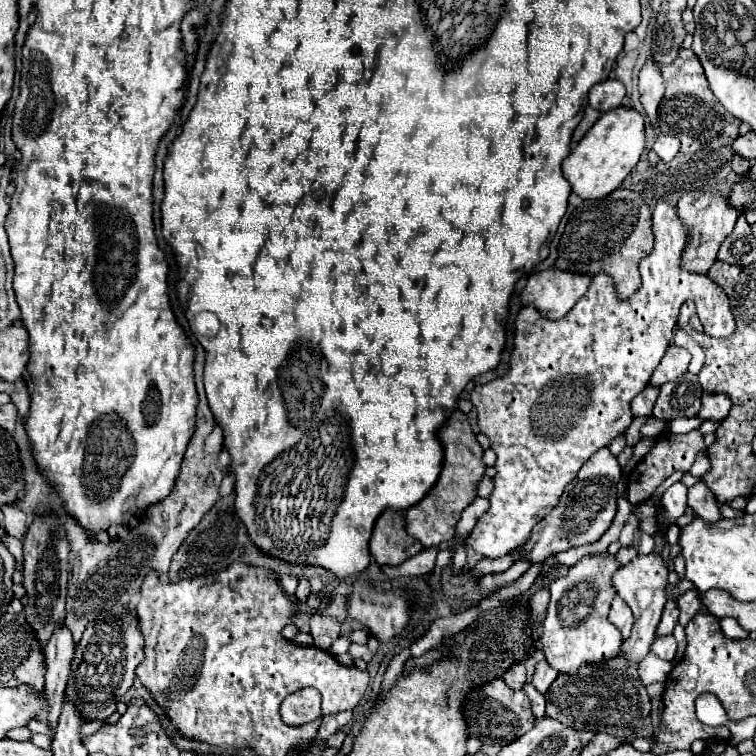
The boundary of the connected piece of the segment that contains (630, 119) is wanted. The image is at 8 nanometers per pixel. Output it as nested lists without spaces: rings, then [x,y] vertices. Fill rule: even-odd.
[[[617,107],[601,113],[597,123],[579,141],[577,149],[569,153],[563,161],[563,173],[571,181],[573,191],[583,199],[603,199],[615,191],[623,179],[637,165],[641,153],[645,151],[645,119],[633,107]]]

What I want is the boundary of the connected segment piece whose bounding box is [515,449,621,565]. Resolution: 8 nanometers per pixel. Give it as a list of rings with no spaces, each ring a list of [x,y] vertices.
[[[599,449],[577,473],[577,477],[573,479],[573,483],[569,483],[557,503],[557,507],[553,507],[553,511],[549,515],[545,515],[531,531],[531,537],[519,545],[515,551],[519,551],[521,559],[527,559],[531,565],[535,563],[543,563],[549,555],[555,555],[559,551],[567,551],[571,547],[579,547],[579,545],[589,545],[599,541],[599,537],[611,527],[615,513],[617,513],[617,483],[621,479],[621,467],[617,463],[617,459],[609,453],[609,449]]]

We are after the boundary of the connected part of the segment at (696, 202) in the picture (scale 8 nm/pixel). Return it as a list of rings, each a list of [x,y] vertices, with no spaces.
[[[689,191],[679,199],[677,213],[679,213],[683,225],[687,227],[687,235],[689,235],[683,255],[681,255],[681,267],[691,273],[707,273],[717,259],[717,251],[719,251],[721,243],[733,231],[739,211],[735,211],[727,203],[727,197],[723,197],[715,191]]]

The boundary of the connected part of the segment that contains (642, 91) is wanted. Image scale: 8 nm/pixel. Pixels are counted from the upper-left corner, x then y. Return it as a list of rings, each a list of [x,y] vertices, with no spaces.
[[[649,57],[643,65],[643,69],[639,71],[639,95],[641,95],[641,103],[645,109],[645,115],[649,117],[649,121],[655,125],[657,123],[657,107],[659,101],[663,97],[665,91],[665,83],[661,77],[659,67],[655,67],[657,63]]]

